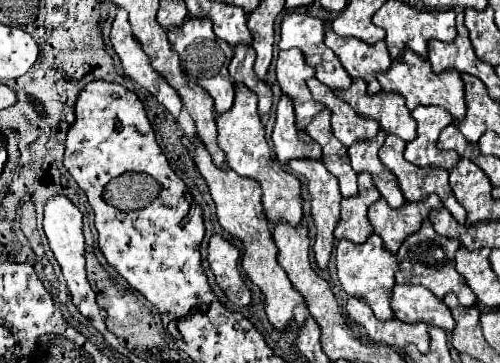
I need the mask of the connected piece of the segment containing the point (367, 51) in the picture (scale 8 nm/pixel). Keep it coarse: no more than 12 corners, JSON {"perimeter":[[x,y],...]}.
{"perimeter":[[330,28],[324,42],[352,78],[378,92],[376,72],[392,64],[386,42],[342,38]]}

